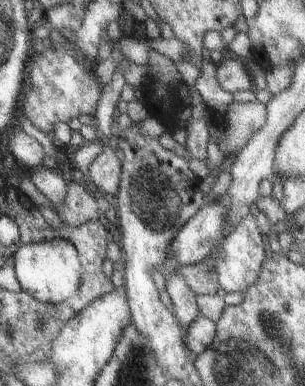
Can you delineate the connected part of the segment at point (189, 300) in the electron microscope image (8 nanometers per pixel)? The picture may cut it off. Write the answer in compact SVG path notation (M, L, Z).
M173 273L173 275L164 275L165 290L171 299L174 318L181 330L185 331L187 326L200 314L193 292L180 275Z

